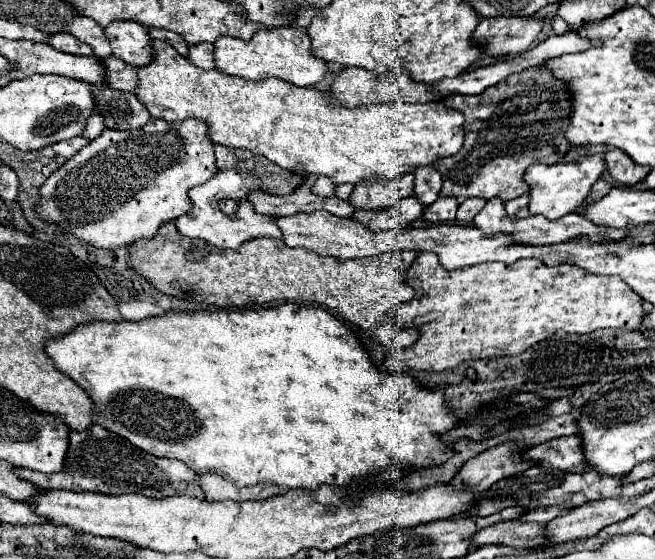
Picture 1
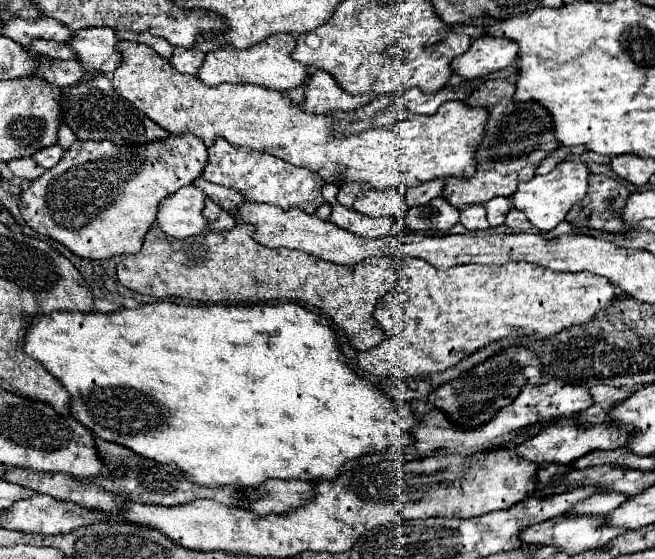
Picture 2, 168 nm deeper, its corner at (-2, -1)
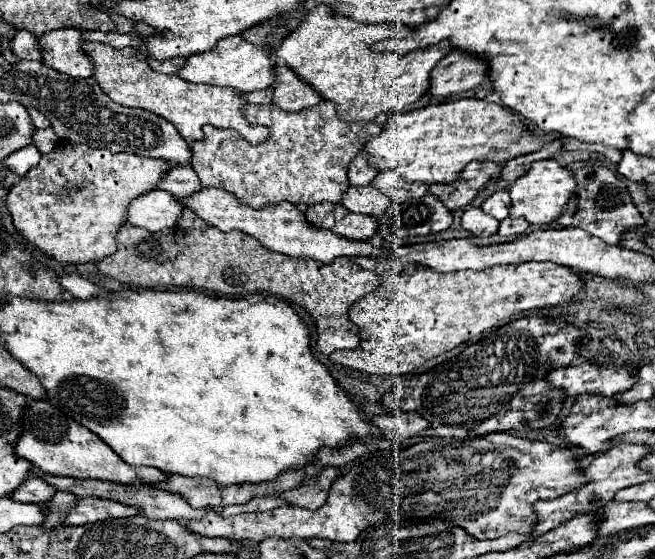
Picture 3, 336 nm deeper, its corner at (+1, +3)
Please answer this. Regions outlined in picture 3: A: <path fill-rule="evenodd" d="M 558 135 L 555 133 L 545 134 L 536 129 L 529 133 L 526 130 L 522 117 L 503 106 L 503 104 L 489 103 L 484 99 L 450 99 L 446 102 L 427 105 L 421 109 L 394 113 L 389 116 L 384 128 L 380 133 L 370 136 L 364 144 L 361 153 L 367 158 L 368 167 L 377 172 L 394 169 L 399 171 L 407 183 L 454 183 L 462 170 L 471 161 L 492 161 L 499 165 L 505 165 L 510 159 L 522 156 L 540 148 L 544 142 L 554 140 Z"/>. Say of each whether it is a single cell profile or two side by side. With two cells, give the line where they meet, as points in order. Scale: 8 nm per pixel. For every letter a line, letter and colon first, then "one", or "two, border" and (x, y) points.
A: one

